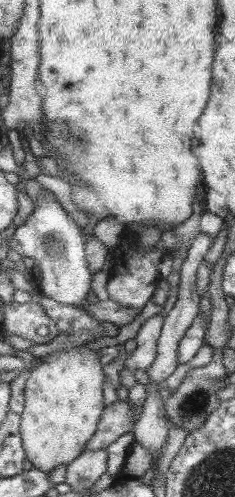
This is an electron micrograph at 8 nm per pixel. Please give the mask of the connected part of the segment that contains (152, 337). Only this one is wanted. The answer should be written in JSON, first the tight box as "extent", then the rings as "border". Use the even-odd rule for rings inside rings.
{"extent":[123,313,164,374],"border":[[[157,313],[155,316],[145,319],[137,334],[134,336],[136,348],[129,357],[123,361],[127,369],[133,374],[133,370],[145,370],[155,356],[155,345],[160,335],[164,316]]]}

